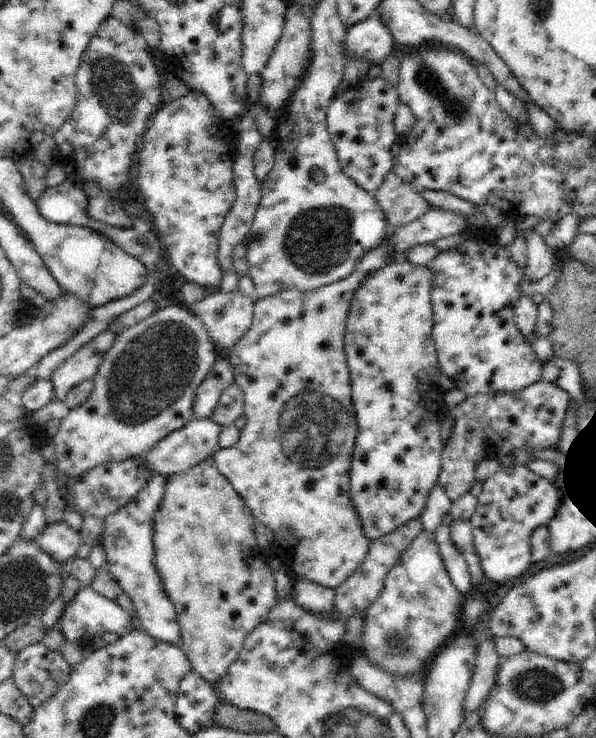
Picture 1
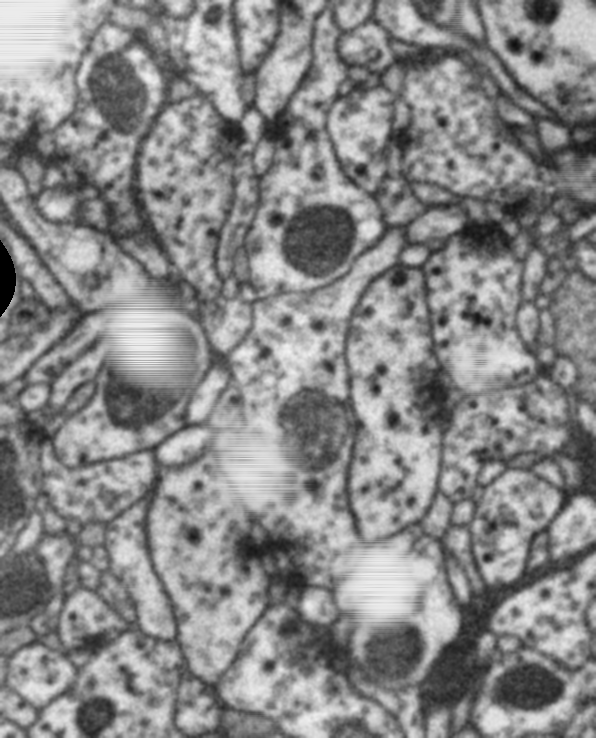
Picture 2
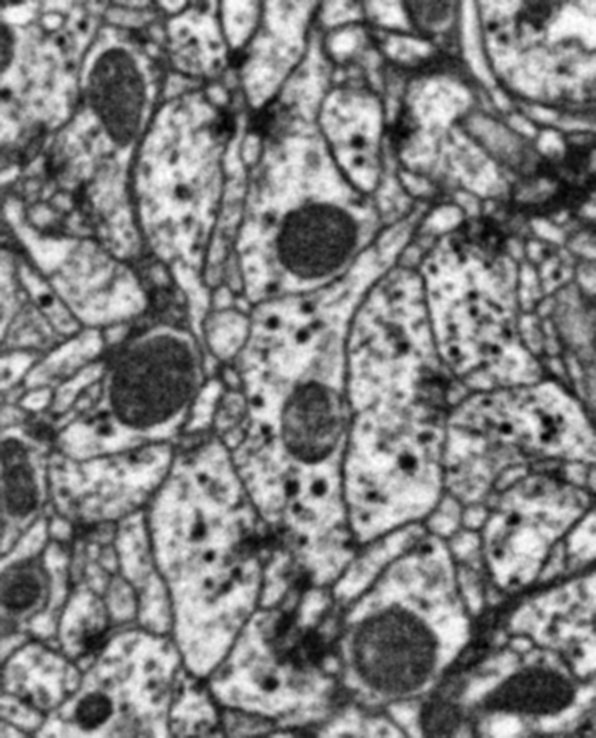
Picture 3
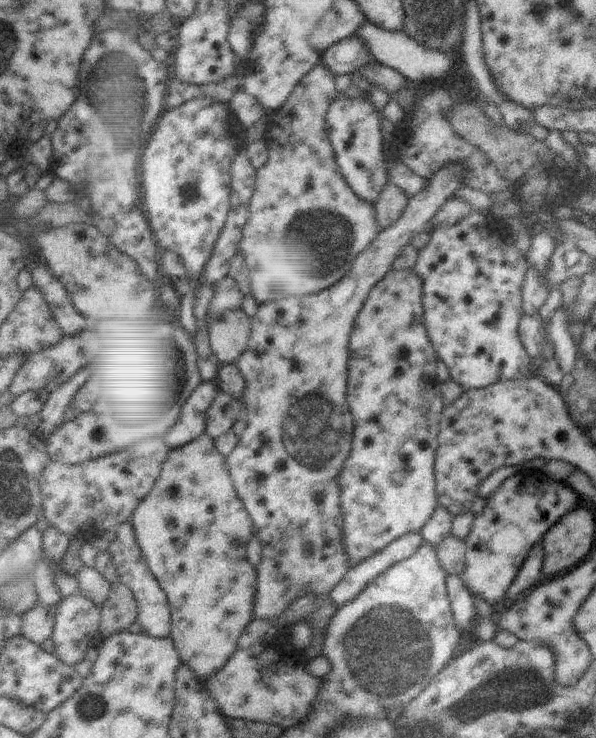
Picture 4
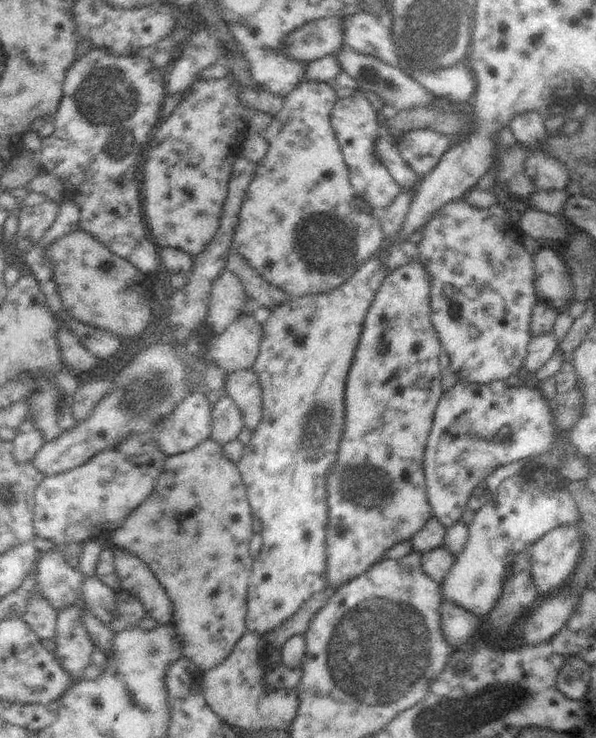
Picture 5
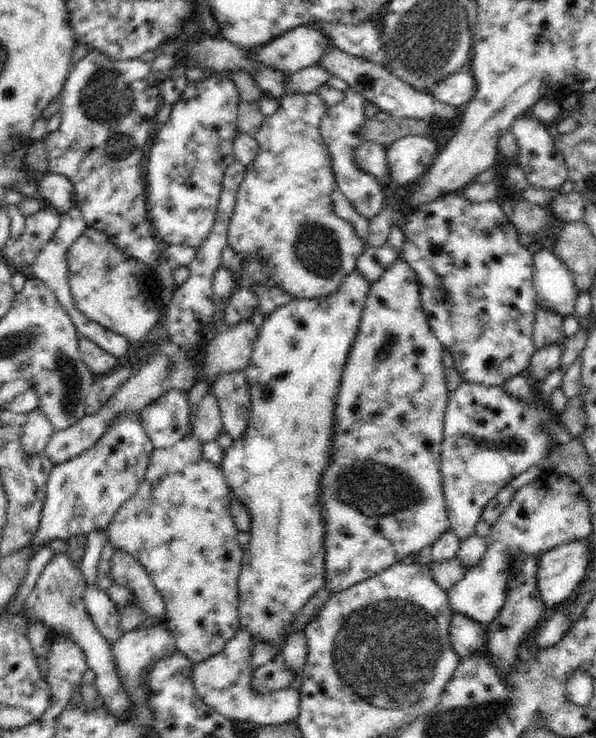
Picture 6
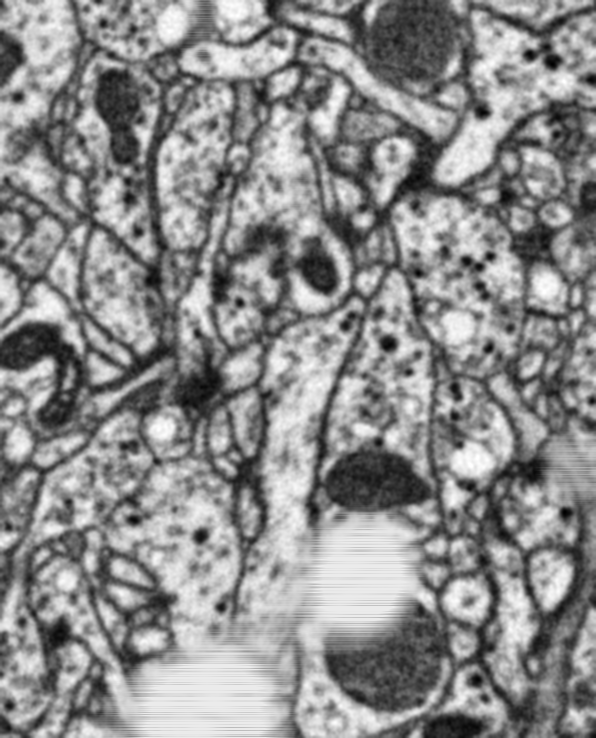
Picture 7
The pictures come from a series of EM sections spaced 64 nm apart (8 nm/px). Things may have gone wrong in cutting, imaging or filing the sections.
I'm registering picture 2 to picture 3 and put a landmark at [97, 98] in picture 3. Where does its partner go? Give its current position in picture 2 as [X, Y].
[98, 97]

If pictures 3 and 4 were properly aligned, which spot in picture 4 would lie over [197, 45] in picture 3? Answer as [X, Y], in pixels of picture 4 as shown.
[206, 54]

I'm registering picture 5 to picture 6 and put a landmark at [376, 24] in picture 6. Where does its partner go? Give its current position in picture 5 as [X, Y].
[378, 18]

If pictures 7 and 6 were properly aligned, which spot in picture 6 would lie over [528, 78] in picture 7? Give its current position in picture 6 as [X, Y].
[525, 58]

